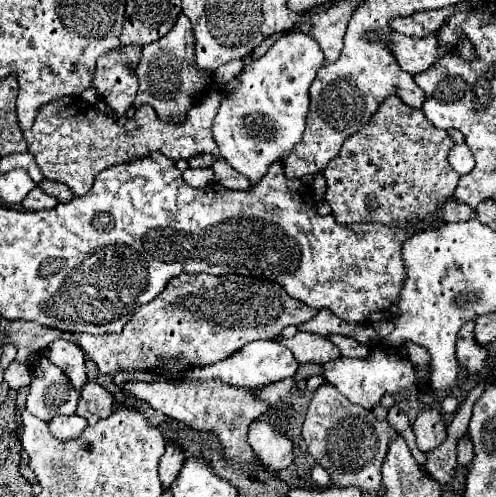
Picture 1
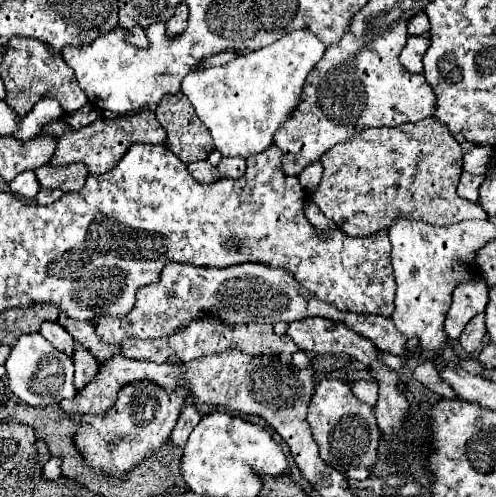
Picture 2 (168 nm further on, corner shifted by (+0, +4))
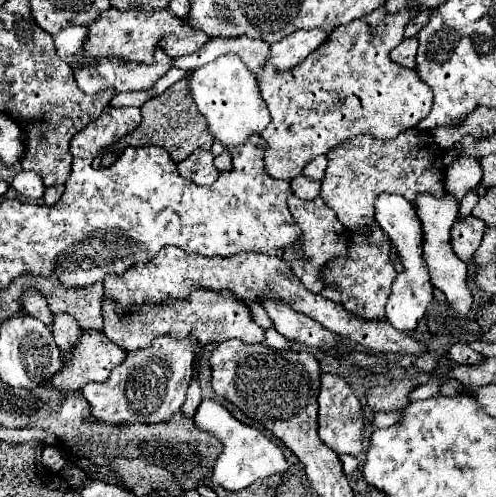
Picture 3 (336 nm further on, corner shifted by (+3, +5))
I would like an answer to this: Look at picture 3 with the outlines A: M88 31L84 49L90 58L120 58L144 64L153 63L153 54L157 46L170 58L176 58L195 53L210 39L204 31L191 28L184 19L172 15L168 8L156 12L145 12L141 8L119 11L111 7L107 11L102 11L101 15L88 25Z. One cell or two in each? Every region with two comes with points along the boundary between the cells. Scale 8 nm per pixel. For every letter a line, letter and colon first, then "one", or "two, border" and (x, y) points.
A: one

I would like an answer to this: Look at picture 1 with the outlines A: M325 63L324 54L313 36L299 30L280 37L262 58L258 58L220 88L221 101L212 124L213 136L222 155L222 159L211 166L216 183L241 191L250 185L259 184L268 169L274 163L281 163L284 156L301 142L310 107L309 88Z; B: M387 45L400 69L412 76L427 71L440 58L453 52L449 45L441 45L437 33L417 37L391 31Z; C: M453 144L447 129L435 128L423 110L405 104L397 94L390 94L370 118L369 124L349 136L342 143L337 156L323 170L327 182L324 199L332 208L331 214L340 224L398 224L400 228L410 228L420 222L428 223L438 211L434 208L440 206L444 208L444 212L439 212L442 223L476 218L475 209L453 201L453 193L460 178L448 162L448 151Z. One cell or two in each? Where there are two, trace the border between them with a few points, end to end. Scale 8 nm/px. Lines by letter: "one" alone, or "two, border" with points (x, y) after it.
A: two, border (222, 159), (239, 171), (251, 184)
B: one
C: one

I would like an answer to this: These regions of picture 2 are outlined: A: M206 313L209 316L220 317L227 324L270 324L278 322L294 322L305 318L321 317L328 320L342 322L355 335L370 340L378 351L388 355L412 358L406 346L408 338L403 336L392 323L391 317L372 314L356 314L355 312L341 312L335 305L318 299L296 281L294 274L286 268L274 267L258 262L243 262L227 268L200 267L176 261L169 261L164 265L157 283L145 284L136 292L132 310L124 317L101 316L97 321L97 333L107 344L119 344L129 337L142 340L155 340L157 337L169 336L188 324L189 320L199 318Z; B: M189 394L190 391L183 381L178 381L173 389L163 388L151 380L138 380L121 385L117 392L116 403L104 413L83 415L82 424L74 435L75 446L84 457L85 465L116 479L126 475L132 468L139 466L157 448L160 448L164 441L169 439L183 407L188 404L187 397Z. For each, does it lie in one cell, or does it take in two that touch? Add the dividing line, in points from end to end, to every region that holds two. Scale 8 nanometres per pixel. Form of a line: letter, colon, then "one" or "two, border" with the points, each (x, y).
A: one
B: one

